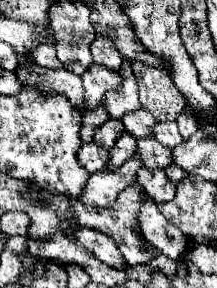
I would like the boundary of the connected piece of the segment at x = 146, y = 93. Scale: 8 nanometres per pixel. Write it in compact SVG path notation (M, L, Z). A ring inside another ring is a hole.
M133 61L133 73L139 81L139 101L157 121L175 121L185 109L185 97L165 71L145 67Z

